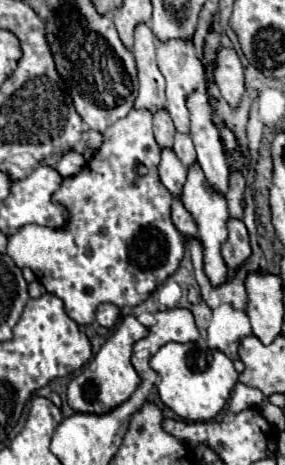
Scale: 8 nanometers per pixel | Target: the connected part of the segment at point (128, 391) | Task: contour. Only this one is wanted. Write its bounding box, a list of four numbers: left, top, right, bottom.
[68,316,148,414]

